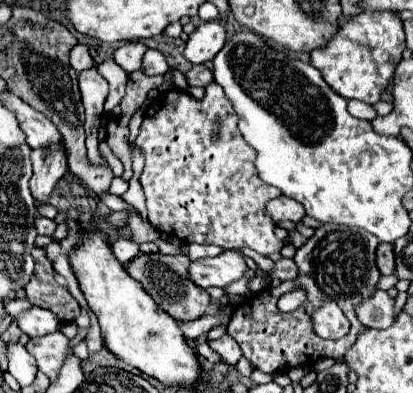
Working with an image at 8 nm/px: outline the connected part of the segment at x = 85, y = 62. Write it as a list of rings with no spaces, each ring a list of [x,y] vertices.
[[[74,45],[72,47],[72,51],[70,51],[70,65],[76,71],[84,71],[84,69],[92,69],[94,67],[94,61],[92,61],[86,45]]]

